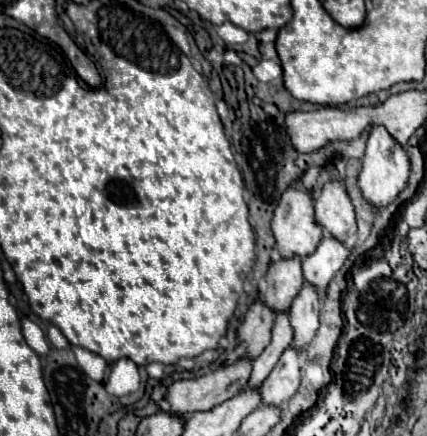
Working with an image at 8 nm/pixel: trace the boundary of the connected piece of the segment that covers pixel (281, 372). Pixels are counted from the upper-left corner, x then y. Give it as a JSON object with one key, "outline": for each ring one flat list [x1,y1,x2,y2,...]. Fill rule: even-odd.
{"outline":[[288,347,272,373,264,379,260,393,262,401,268,405,284,405,300,387,300,369,302,369,302,351]]}

